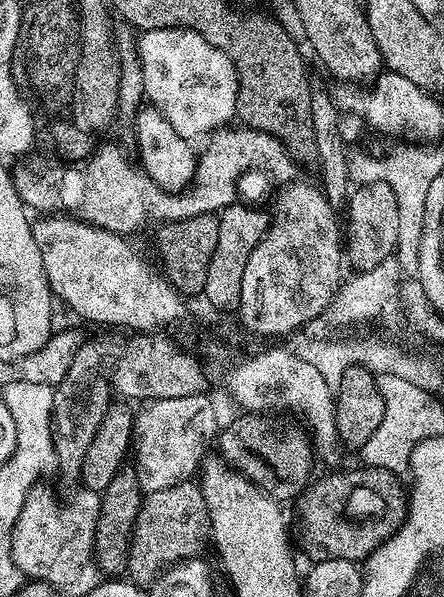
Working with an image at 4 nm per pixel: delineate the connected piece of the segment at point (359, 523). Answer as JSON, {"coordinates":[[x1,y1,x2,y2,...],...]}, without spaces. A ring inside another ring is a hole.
{"coordinates":[[358,466,355,472,336,472,317,480,296,500,298,540,310,562,365,561,388,538,392,538,406,520,407,489,403,481,388,470]]}

